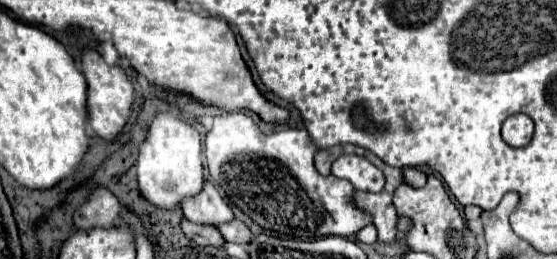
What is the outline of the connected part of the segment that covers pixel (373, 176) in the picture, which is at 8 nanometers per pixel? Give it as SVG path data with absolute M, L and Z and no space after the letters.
M342 155L332 163L332 175L348 179L358 191L382 191L384 175L378 167L374 167L366 157L358 155Z

